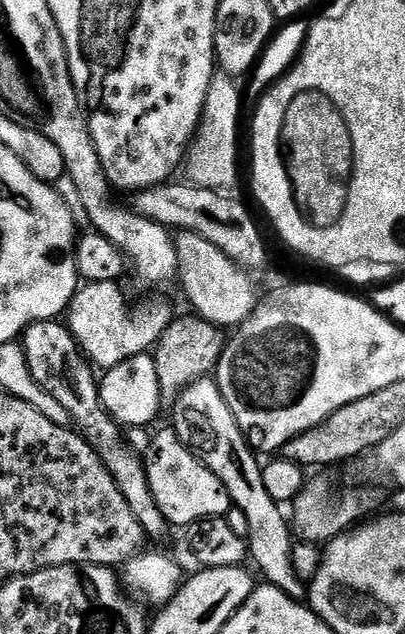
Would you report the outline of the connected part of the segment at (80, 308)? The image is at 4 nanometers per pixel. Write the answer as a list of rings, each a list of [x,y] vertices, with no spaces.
[[[91,282],[74,294],[67,311],[67,325],[82,354],[94,367],[110,370],[115,364],[136,354],[152,351],[161,333],[171,321],[165,310],[149,310],[142,318],[133,318],[117,282]]]

